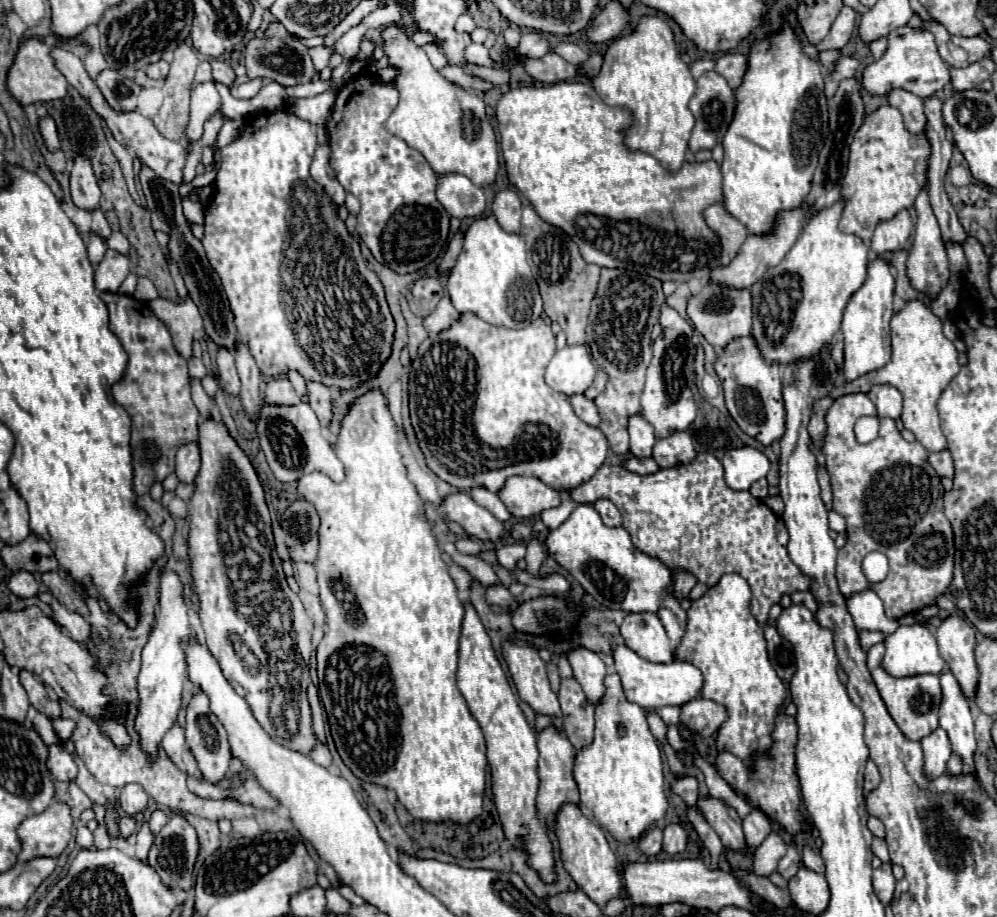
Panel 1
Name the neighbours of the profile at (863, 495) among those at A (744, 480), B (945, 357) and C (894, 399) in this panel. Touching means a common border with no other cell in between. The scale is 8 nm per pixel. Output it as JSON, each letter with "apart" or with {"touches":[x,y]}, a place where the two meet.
{"A":"apart","B":{"touches":[851,393]},"C":{"touches":[873,403]}}

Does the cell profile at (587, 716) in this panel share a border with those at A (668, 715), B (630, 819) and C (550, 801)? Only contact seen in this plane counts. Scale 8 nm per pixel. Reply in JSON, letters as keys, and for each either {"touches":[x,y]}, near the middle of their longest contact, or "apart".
{"A":"apart","B":{"touches":[594,730]},"C":{"touches":[569,739]}}

